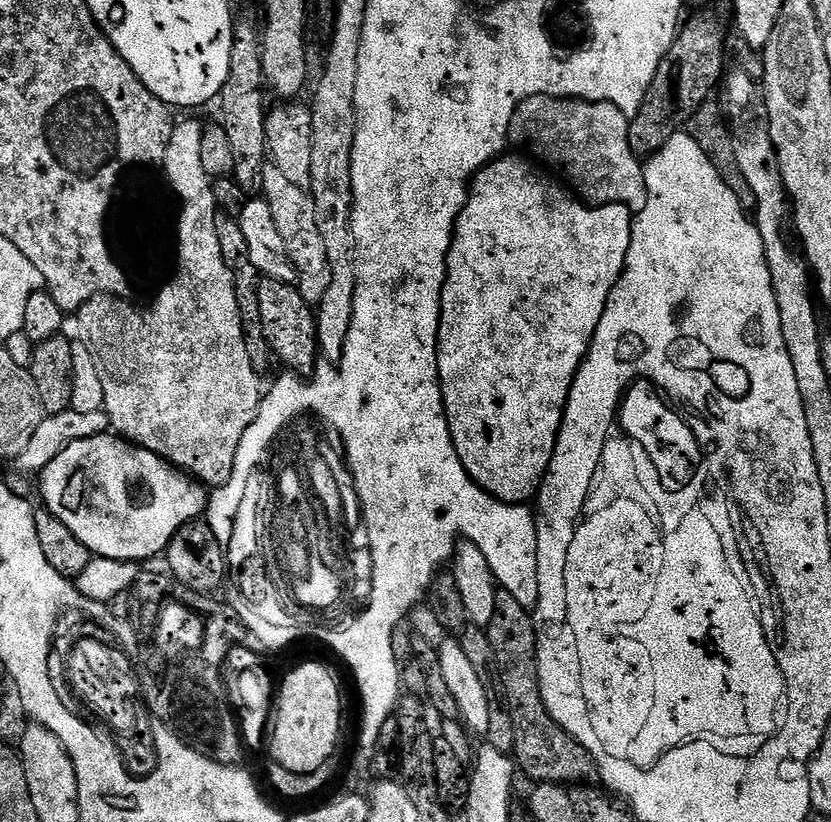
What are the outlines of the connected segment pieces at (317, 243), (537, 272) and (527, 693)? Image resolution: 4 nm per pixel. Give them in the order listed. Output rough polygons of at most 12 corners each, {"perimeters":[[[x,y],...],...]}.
{"perimeters":[[[264,165],[268,205],[296,289],[319,306],[330,261],[311,195]],[[519,155],[472,177],[440,295],[466,474],[527,505],[634,213]],[[500,590],[487,626],[514,759],[580,786],[592,755],[542,702],[529,609]]]}

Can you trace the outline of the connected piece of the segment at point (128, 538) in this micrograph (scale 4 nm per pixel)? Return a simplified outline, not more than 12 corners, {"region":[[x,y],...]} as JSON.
{"region":[[115,434],[39,473],[93,557],[152,560],[210,495]]}

